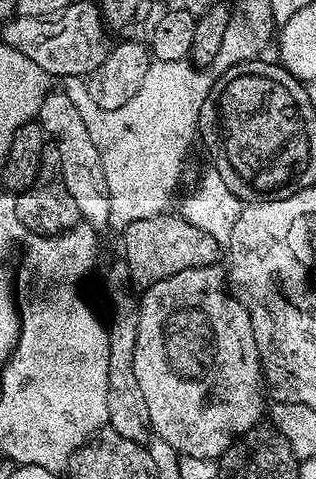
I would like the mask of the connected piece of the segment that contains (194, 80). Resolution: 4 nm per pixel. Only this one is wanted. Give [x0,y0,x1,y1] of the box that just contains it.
[65,59,213,218]

